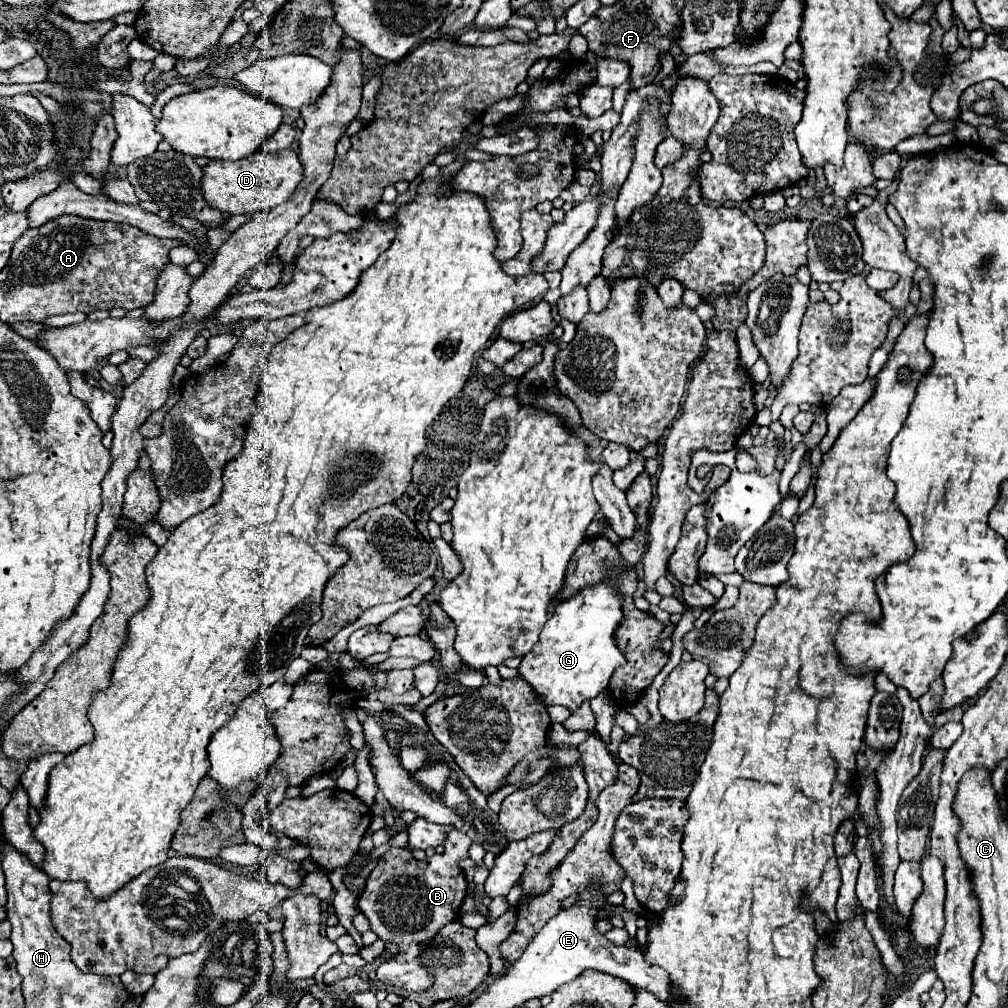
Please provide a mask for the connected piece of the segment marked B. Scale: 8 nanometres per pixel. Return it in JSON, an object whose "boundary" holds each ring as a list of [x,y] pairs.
{"boundary":[[[451,830],[443,844],[443,854],[433,854],[429,860],[417,860],[409,850],[389,848],[373,872],[369,874],[363,892],[357,896],[357,908],[369,918],[371,930],[389,944],[419,946],[419,942],[437,936],[437,932],[457,920],[459,908],[467,896],[467,880],[459,868],[459,860],[467,858],[471,838],[465,832]]]}

